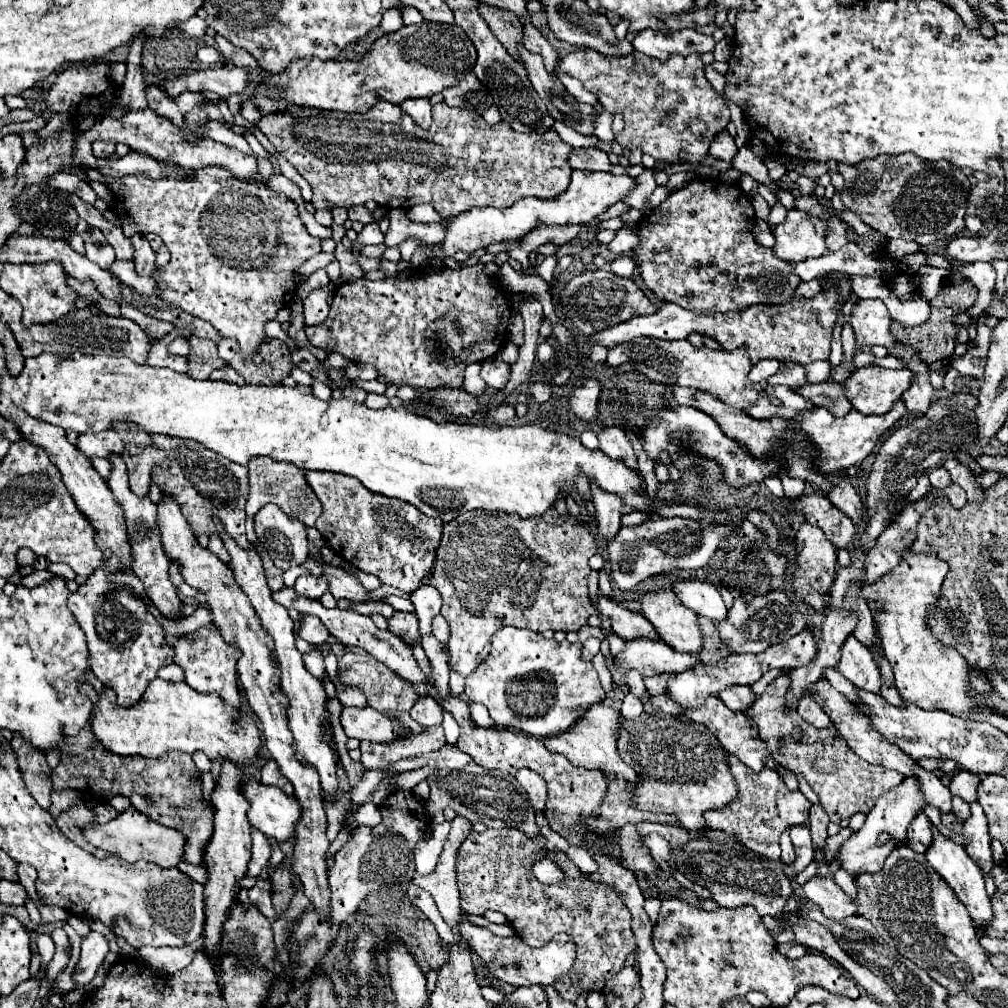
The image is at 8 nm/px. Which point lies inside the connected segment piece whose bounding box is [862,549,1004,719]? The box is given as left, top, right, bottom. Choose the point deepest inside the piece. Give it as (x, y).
(933, 677)

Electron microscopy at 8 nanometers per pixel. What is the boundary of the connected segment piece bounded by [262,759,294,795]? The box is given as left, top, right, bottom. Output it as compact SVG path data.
M270 759L264 767L262 767L262 783L266 785L274 785L274 787L280 787L286 795L292 795L294 793L294 787L288 783L288 779L280 773L278 769L278 763L274 759Z

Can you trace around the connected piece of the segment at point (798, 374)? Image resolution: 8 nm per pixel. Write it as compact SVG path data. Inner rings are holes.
M782 363L782 369L779 369L772 379L768 379L768 384L771 386L788 384L788 387L794 391L802 387L804 383L806 383L804 367L794 365L794 363Z

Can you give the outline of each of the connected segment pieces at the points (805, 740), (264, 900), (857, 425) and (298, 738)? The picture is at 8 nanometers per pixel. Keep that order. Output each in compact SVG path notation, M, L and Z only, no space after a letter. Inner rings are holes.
M780 677L766 687L766 691L746 711L746 715L756 721L760 737L768 743L768 749L772 751L774 761L794 773L802 773L808 785L816 791L816 795L820 795L822 807L828 813L832 823L840 823L842 819L848 819L854 813L868 815L870 809L874 807L874 801L878 801L882 793L888 793L890 789L898 787L904 781L904 777L898 771L890 771L886 767L876 767L862 761L846 745L846 741L838 737L838 731L834 729L834 725L828 729L812 731L812 727L804 721L798 721L800 723L798 725L794 719L784 719L778 715L778 711L774 709L770 711L770 697L780 697ZM780 737L784 741L782 747L778 741Z
M260 877L256 879L256 885L250 889L250 901L258 905L264 917L272 921L278 917L278 913L272 907L272 885L268 879L260 879Z
M896 401L896 405L890 409L890 413L884 415L862 415L856 409L852 409L844 417L834 417L828 409L818 407L812 413L804 413L804 417L798 423L798 427L810 437L810 441L818 447L818 457L816 457L816 467L822 473L834 473L834 471L844 471L852 465L862 463L874 449L876 441L890 431L898 421L908 419L908 409L904 401Z
M214 519L214 525L216 525L218 535L224 541L226 551L232 557L228 567L232 569L236 583L240 585L240 589L252 601L252 607L254 607L258 619L262 621L264 631L274 639L274 653L276 653L278 667L280 667L280 689L288 697L288 705L290 705L288 719L290 719L290 729L292 729L294 743L296 743L296 753L298 753L298 757L306 765L314 767L320 773L322 789L324 789L328 801L334 803L336 801L334 797L336 797L336 791L338 791L338 775L336 775L336 769L338 769L338 749L336 749L336 741L334 741L334 727L330 723L330 713L328 713L328 707L326 707L328 705L328 695L326 695L326 691L322 687L322 681L316 679L304 667L302 655L300 655L300 651L294 645L294 641L296 641L296 637L294 637L294 621L288 615L288 611L272 599L272 591L266 585L262 559L258 557L256 545L248 543L246 549L242 549L242 547L238 547L238 543L230 535L226 535L222 521ZM326 737L332 737L332 739L326 739Z

